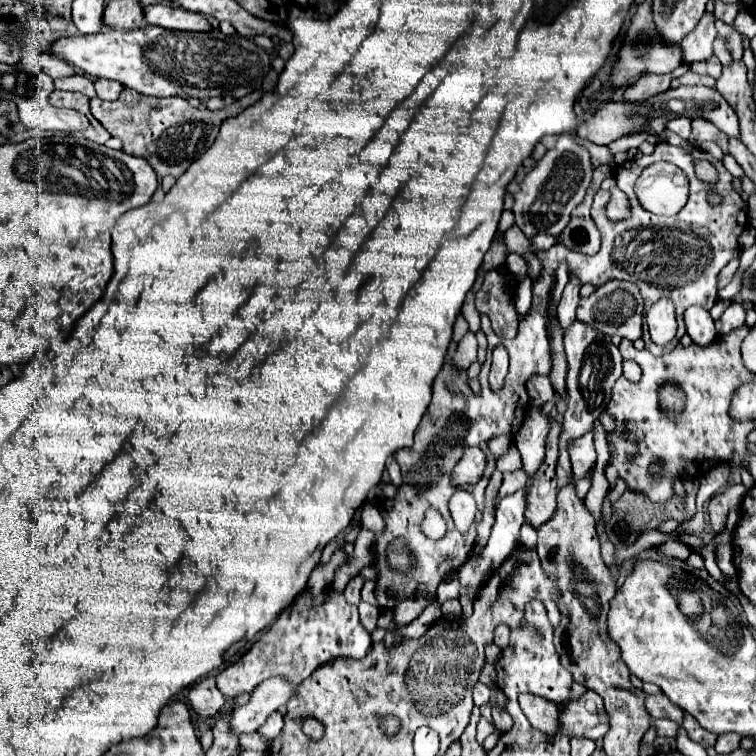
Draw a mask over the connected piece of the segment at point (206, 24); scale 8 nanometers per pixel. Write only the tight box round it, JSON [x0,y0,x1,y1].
[145,4,213,32]

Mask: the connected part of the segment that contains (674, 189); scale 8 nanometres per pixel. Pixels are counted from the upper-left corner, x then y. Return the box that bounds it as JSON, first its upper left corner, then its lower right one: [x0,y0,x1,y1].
[633,162,689,216]

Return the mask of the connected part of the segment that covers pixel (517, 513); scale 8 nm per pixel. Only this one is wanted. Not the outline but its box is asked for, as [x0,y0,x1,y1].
[457,488,527,602]

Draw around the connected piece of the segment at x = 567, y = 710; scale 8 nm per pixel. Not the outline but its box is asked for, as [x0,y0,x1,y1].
[559,690,609,740]

